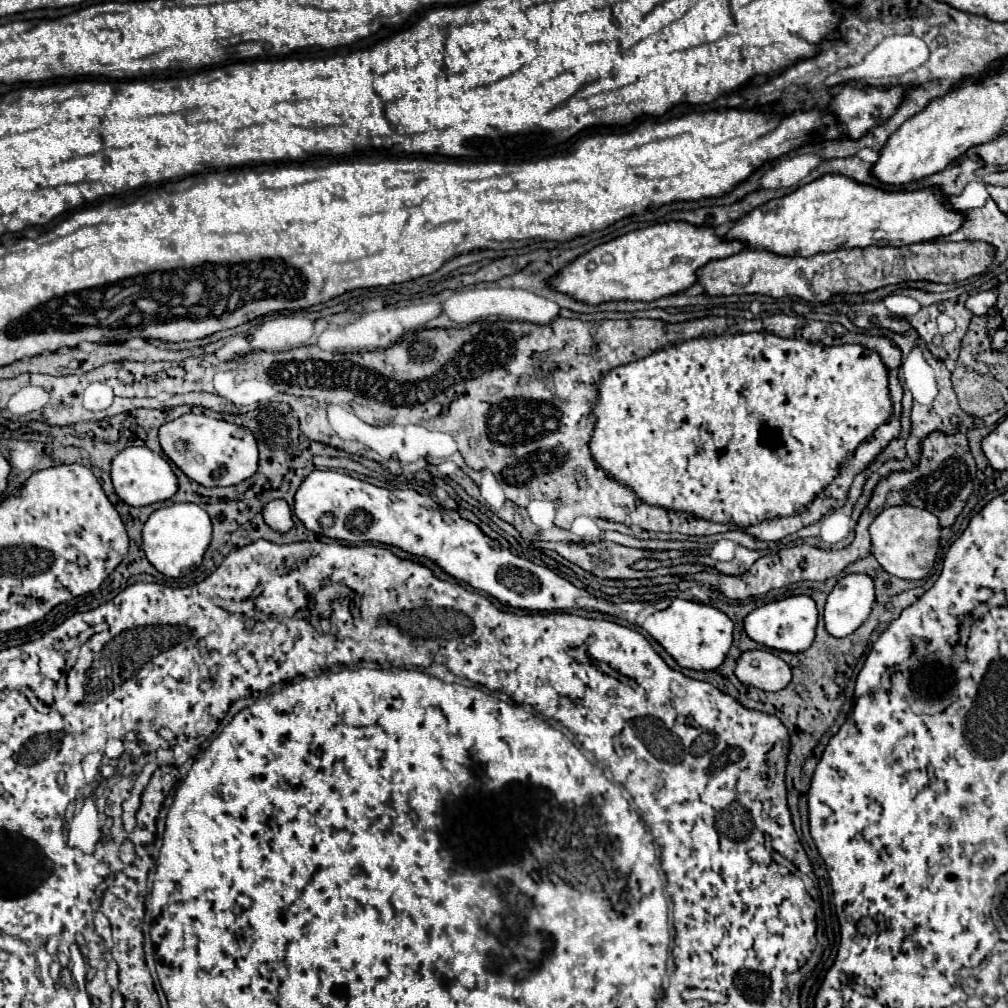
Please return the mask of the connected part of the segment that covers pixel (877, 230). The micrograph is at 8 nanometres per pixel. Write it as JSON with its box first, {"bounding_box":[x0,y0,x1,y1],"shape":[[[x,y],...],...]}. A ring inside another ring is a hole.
{"bounding_box":[723,174,959,256],"shape":[[[825,174],[805,186],[799,186],[787,196],[769,200],[745,216],[741,216],[723,240],[739,240],[751,250],[769,250],[779,256],[815,256],[819,252],[833,252],[839,248],[867,248],[867,246],[905,246],[947,236],[959,228],[959,212],[943,208],[943,194],[939,188],[925,188],[915,192],[885,192],[881,188],[859,184],[839,174]]]}

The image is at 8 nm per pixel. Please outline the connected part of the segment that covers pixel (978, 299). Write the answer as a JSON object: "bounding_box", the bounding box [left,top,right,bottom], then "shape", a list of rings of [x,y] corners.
{"bounding_box":[965,290,997,316],"shape":[[[987,290],[987,292],[977,292],[977,294],[971,294],[971,296],[967,298],[965,306],[967,306],[973,314],[983,316],[983,314],[987,314],[987,310],[995,304],[995,300],[997,300],[995,290]]]}

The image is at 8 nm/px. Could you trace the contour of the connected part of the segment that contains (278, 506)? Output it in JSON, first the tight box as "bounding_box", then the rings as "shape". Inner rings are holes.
{"bounding_box":[263,500,293,532],"shape":[[[273,500],[271,504],[267,504],[263,508],[263,516],[265,516],[265,522],[273,530],[277,530],[277,532],[291,530],[293,520],[291,520],[291,510],[289,510],[289,506],[287,506],[285,500]]]}

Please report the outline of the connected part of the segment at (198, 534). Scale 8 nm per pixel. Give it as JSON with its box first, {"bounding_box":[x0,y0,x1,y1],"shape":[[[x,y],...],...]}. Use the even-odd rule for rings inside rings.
{"bounding_box":[143,504,211,578],"shape":[[[171,504],[155,510],[143,526],[143,550],[147,560],[169,578],[179,578],[197,568],[211,542],[211,520],[207,512],[197,504]]]}

